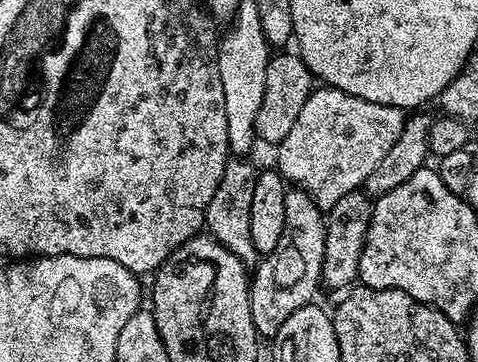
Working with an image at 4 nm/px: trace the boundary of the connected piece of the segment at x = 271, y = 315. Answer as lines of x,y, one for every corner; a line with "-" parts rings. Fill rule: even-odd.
299,190
286,191
286,226
282,226
282,238
278,238
278,246
267,253
255,265
250,276
250,314
256,327
256,335
260,338
272,338
278,334
282,322
294,311
313,303
317,298
316,291
321,291
322,266
324,265
324,229
326,216
322,209
311,200
306,193

